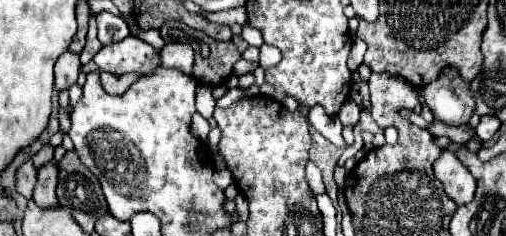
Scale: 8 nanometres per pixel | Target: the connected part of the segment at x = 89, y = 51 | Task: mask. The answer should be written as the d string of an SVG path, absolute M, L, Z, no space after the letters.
M92 16L92 18L90 18L88 36L86 36L86 46L84 46L84 50L80 52L80 62L82 62L82 64L88 64L88 62L98 54L100 48L102 48L102 44L100 44L98 38L96 38L96 18Z

